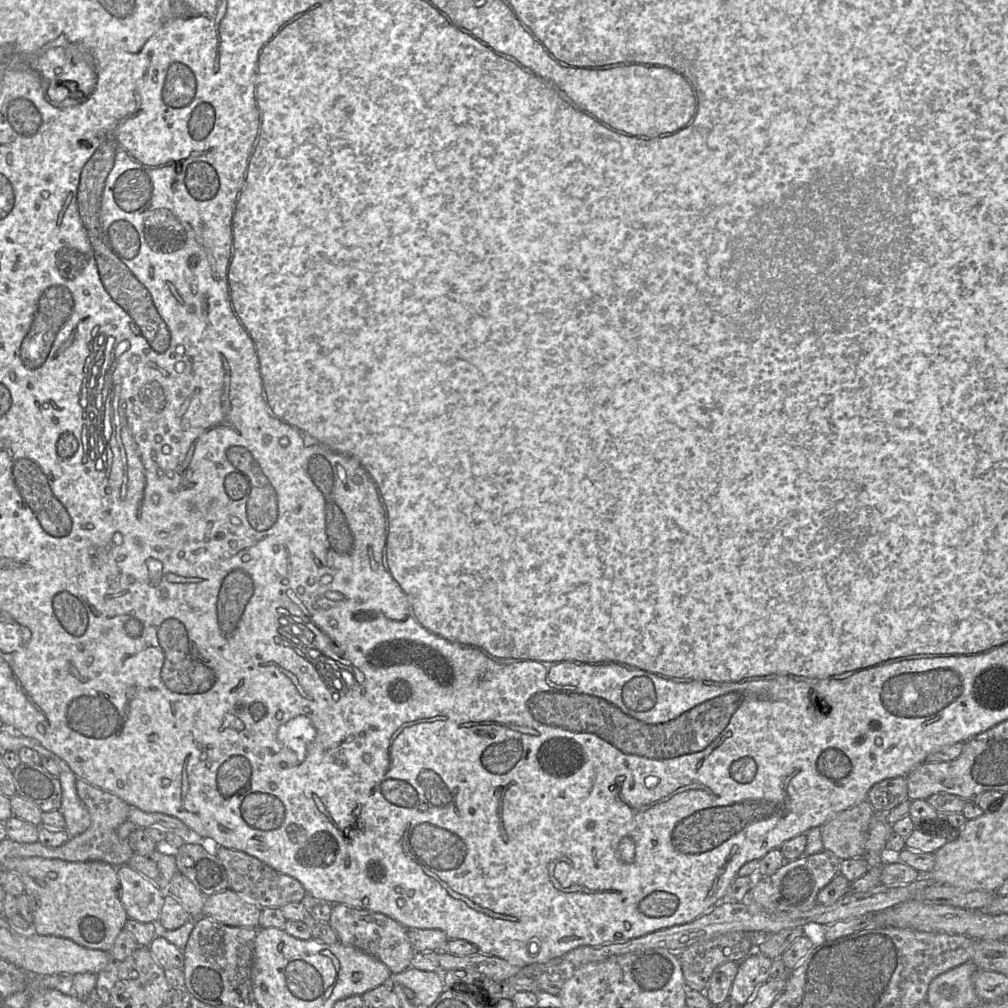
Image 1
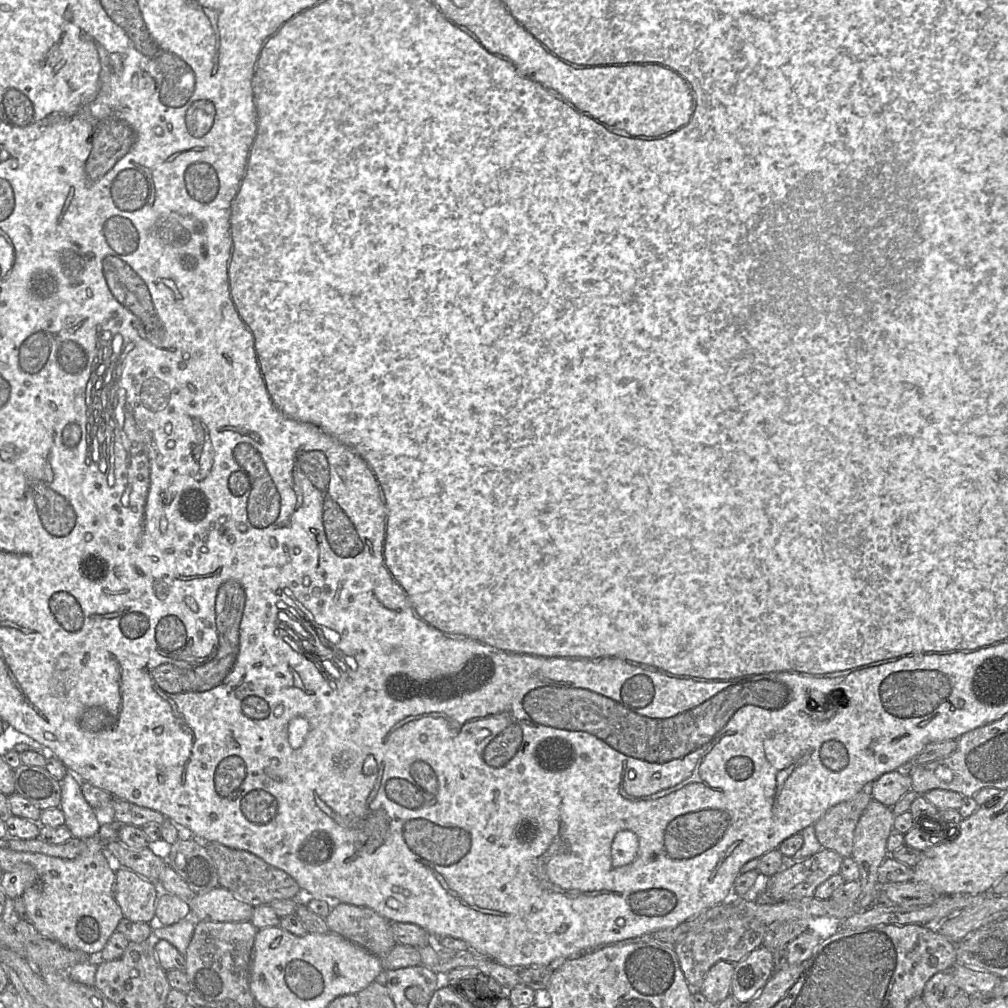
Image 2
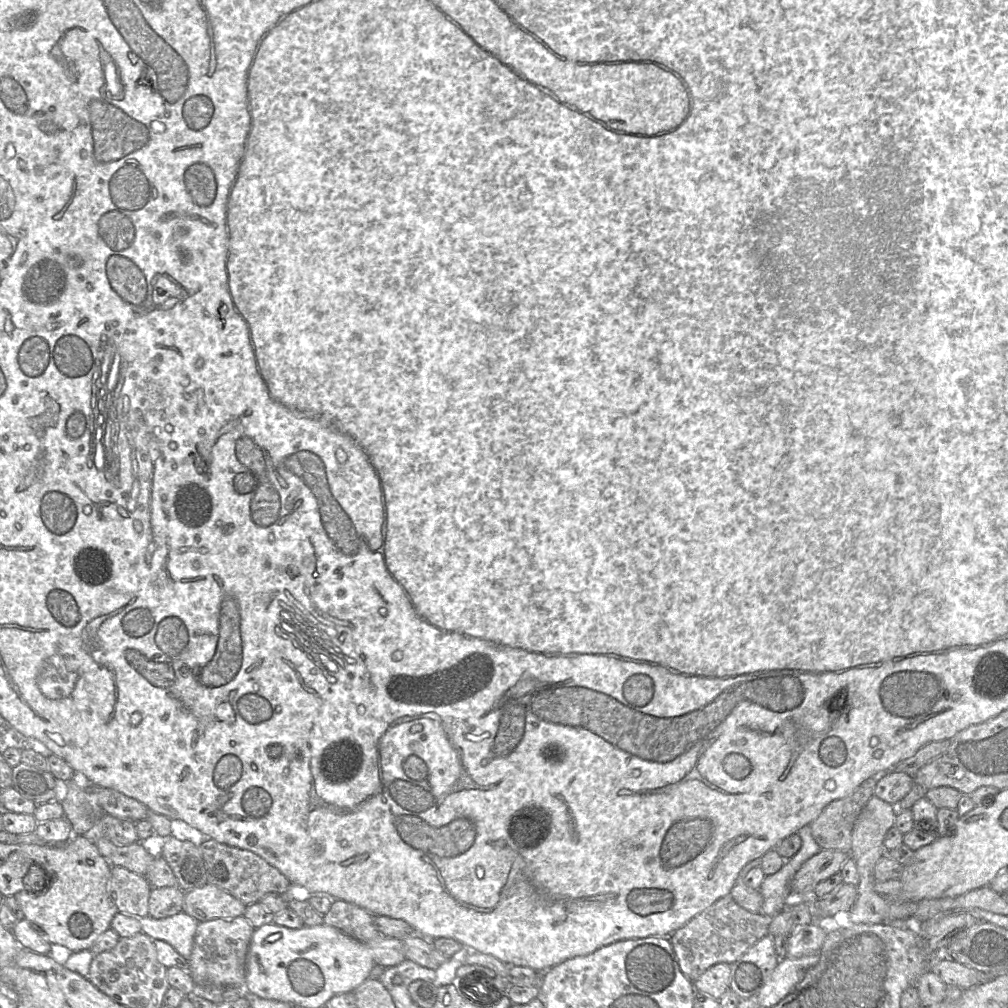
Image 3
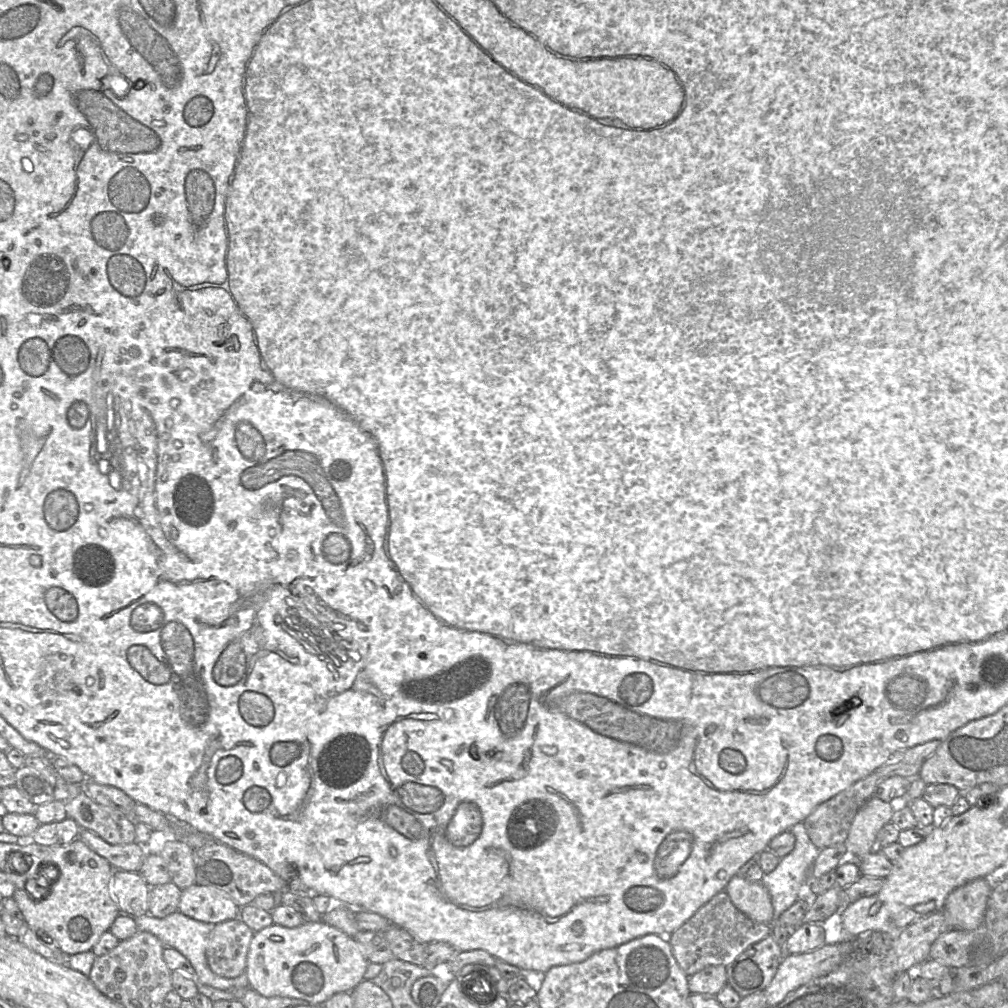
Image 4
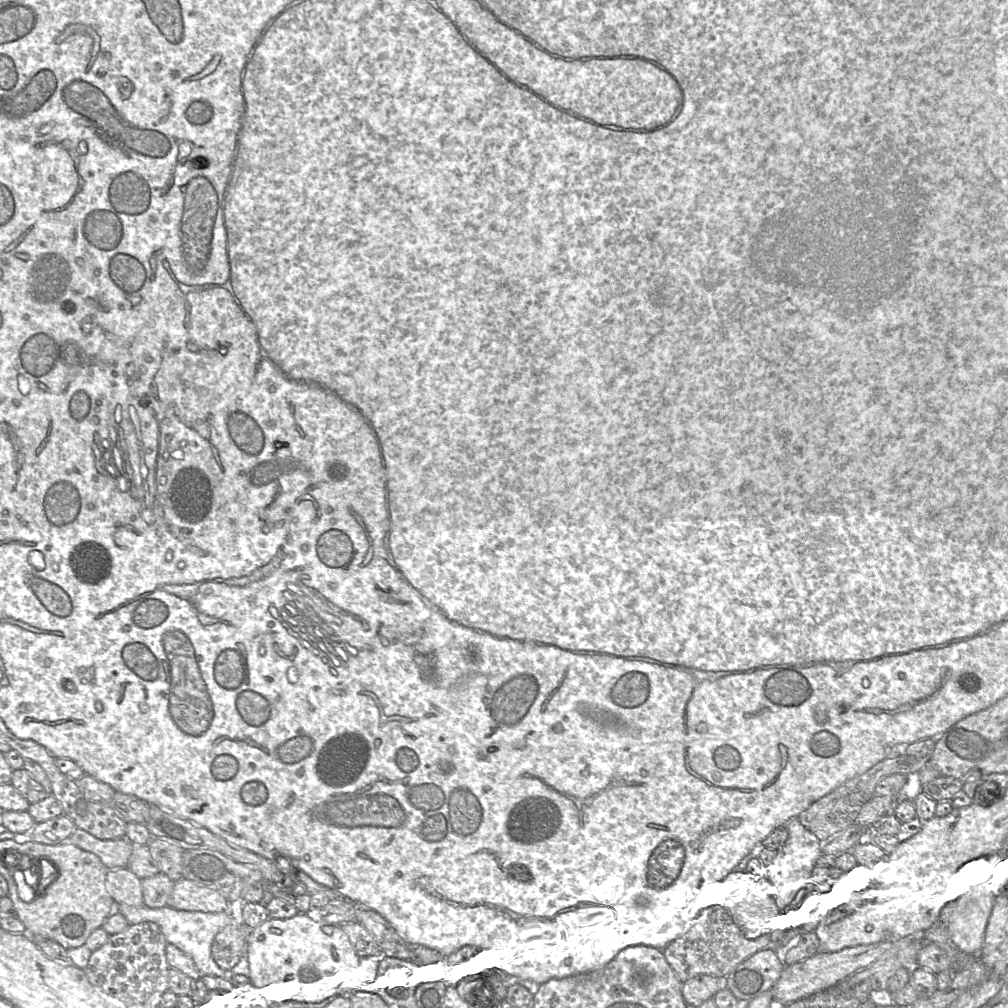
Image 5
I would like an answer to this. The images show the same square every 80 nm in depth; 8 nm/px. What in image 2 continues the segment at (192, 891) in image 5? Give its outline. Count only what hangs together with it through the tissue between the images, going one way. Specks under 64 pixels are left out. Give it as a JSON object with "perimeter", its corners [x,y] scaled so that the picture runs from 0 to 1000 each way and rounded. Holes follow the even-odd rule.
{"perimeter":[[[216,879],[187,895],[189,909],[194,914],[244,915],[249,914],[252,900]]]}

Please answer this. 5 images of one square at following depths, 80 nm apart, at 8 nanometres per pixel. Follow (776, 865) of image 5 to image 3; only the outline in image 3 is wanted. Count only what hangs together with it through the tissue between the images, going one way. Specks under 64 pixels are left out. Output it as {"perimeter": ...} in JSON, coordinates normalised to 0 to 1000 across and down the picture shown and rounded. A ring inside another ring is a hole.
{"perimeter":[[[804,818],[797,819],[791,826],[796,833],[792,845],[779,853],[777,859],[770,866],[759,869],[752,881],[757,890],[755,906],[765,912],[783,897],[807,893],[804,890],[787,890],[784,877],[796,857],[813,845],[815,841],[807,831]]]}

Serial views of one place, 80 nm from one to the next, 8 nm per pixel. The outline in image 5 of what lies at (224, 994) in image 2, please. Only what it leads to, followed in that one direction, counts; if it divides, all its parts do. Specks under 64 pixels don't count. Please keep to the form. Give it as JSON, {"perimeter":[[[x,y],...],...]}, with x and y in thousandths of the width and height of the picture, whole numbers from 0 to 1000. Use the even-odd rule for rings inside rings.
{"perimeter":[[[238,913],[222,920],[212,931],[210,949],[222,963],[230,962],[244,944],[248,924]]]}

